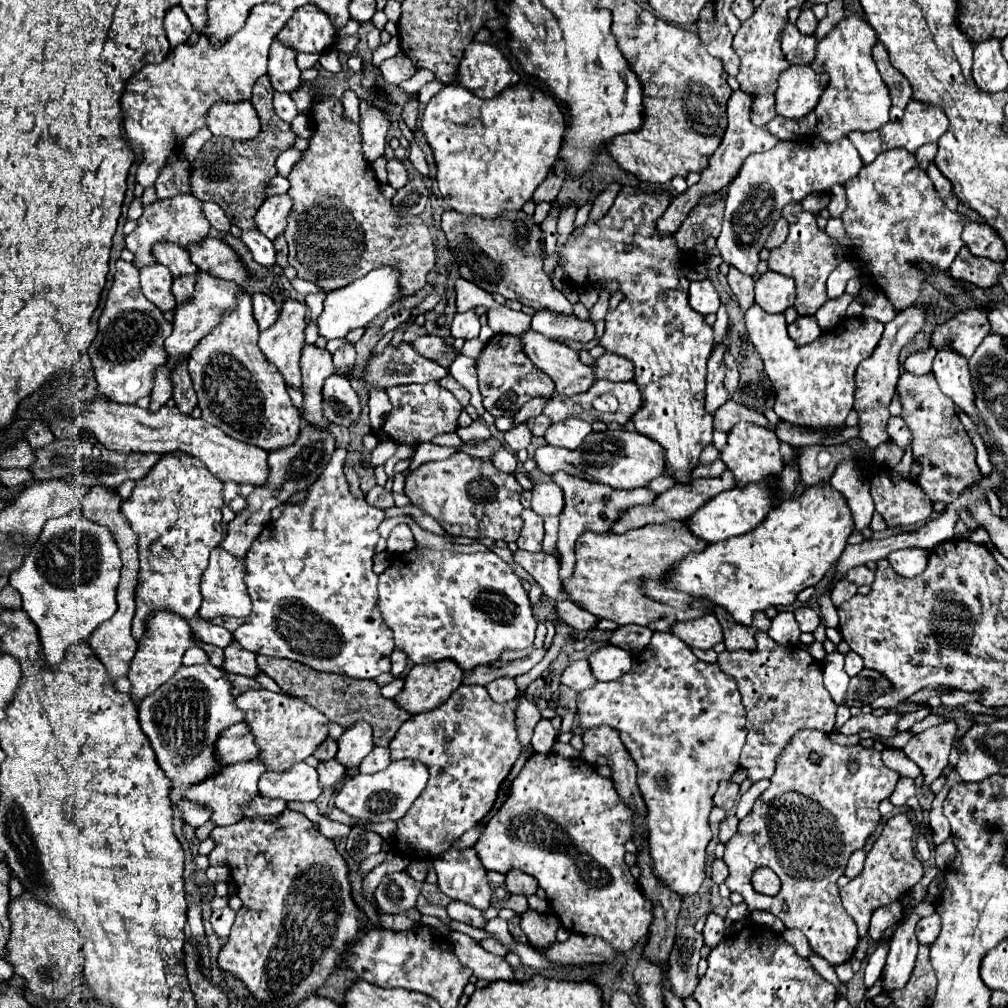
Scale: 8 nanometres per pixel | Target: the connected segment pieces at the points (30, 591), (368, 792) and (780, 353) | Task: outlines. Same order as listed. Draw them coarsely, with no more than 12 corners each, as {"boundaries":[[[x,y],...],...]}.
{"boundaries":[[[80,509],[10,573],[48,665],[116,613],[114,535]],[[414,759],[346,779],[334,805],[358,821],[398,821],[428,781]],[[752,305],[744,319],[764,359],[780,419],[844,427],[856,367],[884,325],[798,347],[784,313]]]}

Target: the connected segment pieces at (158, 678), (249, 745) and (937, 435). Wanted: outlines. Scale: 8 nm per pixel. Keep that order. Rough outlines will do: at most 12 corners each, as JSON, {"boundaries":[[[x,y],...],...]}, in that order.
{"boundaries":[[[152,613],[130,663],[132,701],[164,685],[192,645],[186,619]],[[246,723],[226,727],[214,755],[222,765],[252,761],[258,747]],[[902,371],[914,483],[952,503],[982,475],[976,449],[932,373]]]}

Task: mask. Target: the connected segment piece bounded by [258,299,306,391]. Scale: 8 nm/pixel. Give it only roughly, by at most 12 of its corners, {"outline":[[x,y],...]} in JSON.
{"outline":[[286,299],[258,347],[300,391],[306,305]]}

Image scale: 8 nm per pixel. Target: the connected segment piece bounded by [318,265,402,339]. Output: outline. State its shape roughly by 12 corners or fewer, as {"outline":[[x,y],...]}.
{"outline":[[382,265],[326,295],[320,335],[346,337],[400,301],[400,271]]}

